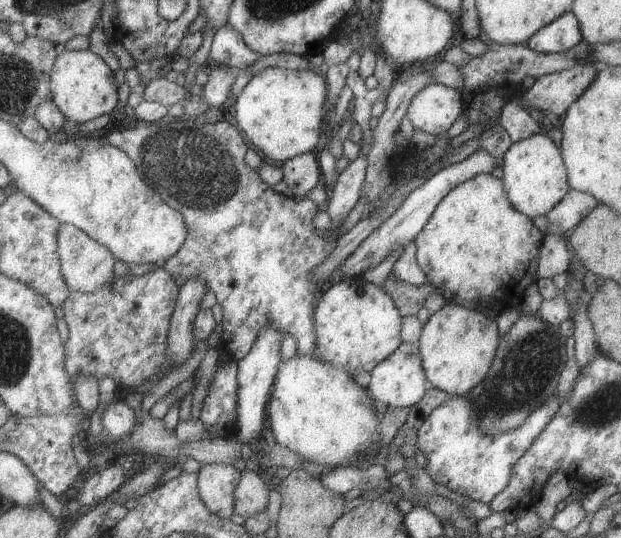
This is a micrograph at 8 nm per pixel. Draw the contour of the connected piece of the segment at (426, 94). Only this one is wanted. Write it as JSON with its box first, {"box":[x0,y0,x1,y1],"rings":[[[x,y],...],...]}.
{"box":[405,83,463,136],"rings":[[[431,83],[411,99],[405,116],[414,129],[442,136],[462,112],[463,100],[458,89]]]}

